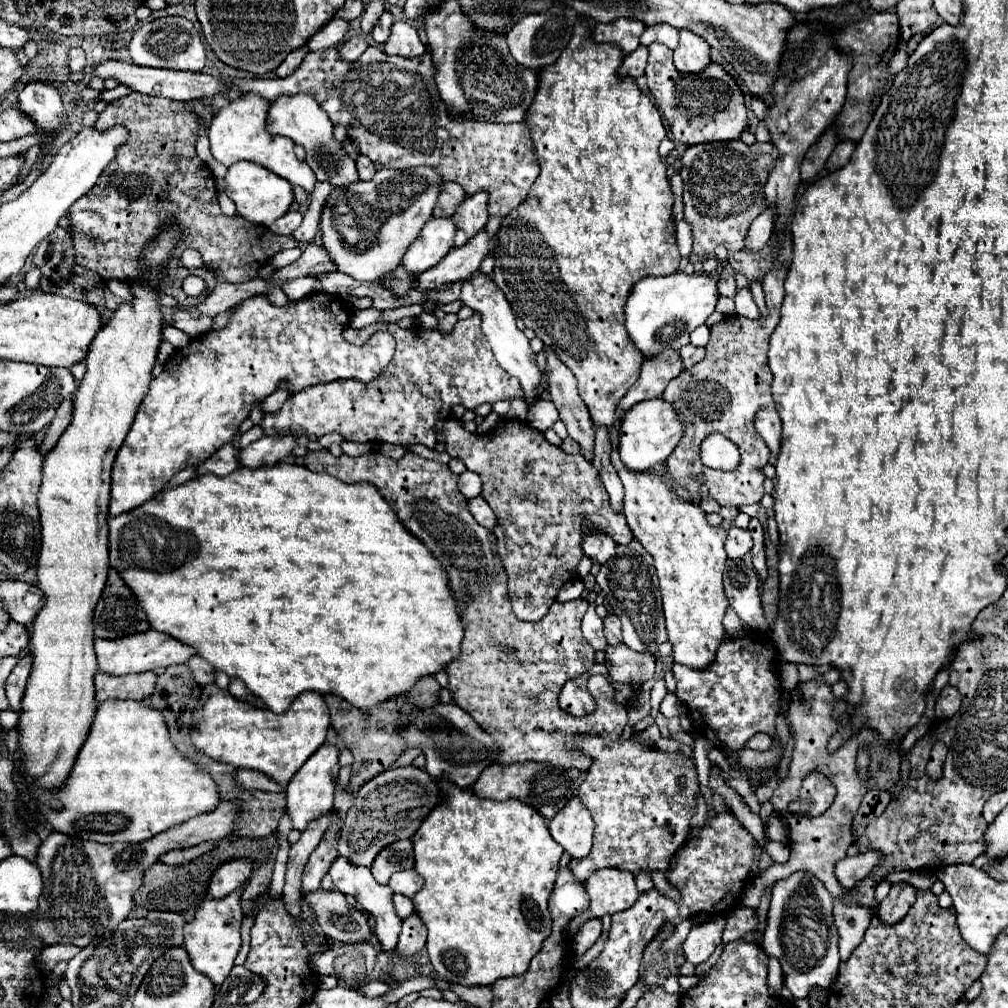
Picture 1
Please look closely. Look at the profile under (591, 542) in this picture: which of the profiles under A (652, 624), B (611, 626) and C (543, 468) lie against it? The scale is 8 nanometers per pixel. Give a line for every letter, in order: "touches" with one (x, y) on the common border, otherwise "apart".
A: touches (610, 558)
B: apart
C: touches (597, 532)

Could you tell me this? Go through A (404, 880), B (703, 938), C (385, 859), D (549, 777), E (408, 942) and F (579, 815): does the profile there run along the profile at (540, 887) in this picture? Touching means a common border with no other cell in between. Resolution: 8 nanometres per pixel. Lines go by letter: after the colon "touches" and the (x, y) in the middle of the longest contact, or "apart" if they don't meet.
A: touches (422, 878)
B: apart
C: touches (413, 853)
D: touches (508, 799)
E: touches (424, 926)
F: touches (554, 838)

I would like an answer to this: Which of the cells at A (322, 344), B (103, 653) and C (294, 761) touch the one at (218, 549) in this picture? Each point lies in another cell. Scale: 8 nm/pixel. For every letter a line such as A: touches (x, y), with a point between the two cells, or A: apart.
A: touches (136, 506)
B: touches (175, 638)
C: touches (293, 700)

